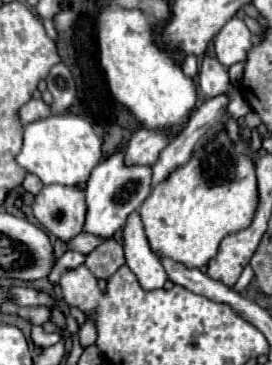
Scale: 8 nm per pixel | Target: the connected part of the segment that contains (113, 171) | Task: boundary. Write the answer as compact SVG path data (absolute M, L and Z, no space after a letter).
M115 153L99 163L87 181L85 197L87 197L87 215L83 231L95 237L113 237L127 219L127 215L141 207L141 203L151 193L151 167L127 167L123 163L123 153Z

